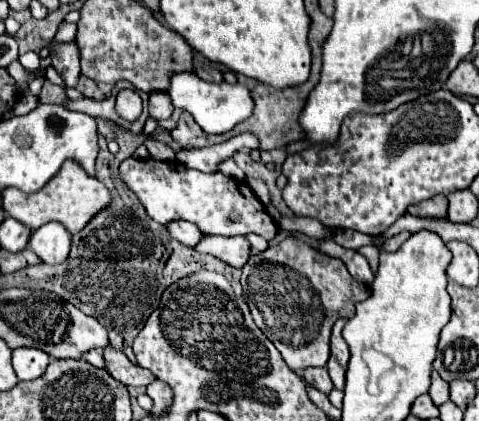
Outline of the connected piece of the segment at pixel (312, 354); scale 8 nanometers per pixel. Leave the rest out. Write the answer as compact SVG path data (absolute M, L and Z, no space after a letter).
M294 236L250 256L242 266L240 282L256 326L280 350L288 368L296 372L308 366L326 366L334 322L338 318L350 318L354 304L370 296L370 288L356 282L342 260L322 254Z

